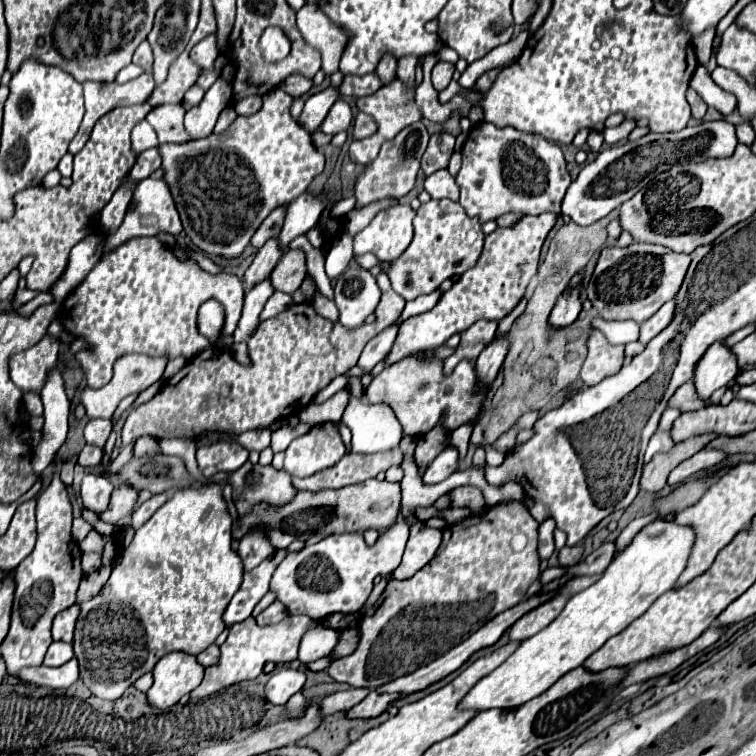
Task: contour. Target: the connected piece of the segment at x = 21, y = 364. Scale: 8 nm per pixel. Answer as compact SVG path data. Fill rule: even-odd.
M44 335L42 341L38 341L34 347L30 347L10 359L10 377L22 393L30 393L30 391L40 393L48 381L50 371L56 369L56 365L58 365L58 339Z

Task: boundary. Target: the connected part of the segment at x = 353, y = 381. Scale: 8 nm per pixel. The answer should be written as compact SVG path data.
M348 377L346 389L348 389L350 397L356 397L356 399L366 399L366 389L362 387L362 383L360 383L360 377Z

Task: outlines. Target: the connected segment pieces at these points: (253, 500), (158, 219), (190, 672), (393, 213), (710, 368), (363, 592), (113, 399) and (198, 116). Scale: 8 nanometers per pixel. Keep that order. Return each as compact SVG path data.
M246 461L236 469L230 479L234 495L232 501L240 517L252 513L254 505L266 503L268 509L280 509L298 493L292 485L292 475L272 465L260 465Z
M142 179L136 183L134 191L132 191L132 203L126 211L124 223L120 225L120 229L106 239L106 249L112 249L114 245L120 245L132 237L140 237L140 235L156 235L158 231L166 231L172 235L178 235L182 231L182 223L178 217L178 211L174 207L170 189L164 181L156 181L156 179Z
M168 653L156 663L152 673L154 685L146 693L148 703L158 709L166 709L200 685L204 667L198 663L196 655Z
M394 205L380 211L368 227L354 235L354 255L374 253L380 261L394 261L408 249L412 241L414 209L410 205Z
M716 341L704 353L694 369L694 389L700 399L708 399L716 389L728 385L738 375L736 359L722 341Z
M398 519L398 523L382 533L378 543L372 547L364 543L360 533L328 535L318 543L306 545L302 551L288 553L272 575L270 591L276 593L290 615L310 615L312 619L324 619L332 613L358 613L374 589L374 577L388 575L398 567L406 541L408 523L404 519Z
M126 355L124 359L116 361L114 377L106 387L102 387L102 389L90 389L90 387L88 389L78 389L78 393L80 393L78 397L80 397L80 403L86 407L88 419L110 419L112 413L116 411L118 403L124 397L142 393L152 383L156 383L162 377L164 367L166 367L164 359L152 359L152 357L146 357L146 355Z
M222 76L206 91L198 107L192 107L184 117L184 127L192 139L208 137L216 125L220 111L232 101L232 87Z

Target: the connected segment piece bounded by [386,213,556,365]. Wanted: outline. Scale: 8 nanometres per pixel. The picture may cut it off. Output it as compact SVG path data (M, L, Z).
M542 213L536 217L522 217L512 227L498 227L494 233L490 233L476 265L464 271L454 281L454 285L442 293L440 301L430 311L414 315L400 323L398 337L386 357L386 365L420 351L436 349L444 345L454 333L466 331L482 317L486 321L502 321L522 301L530 279L538 273L540 249L554 223L554 213Z

